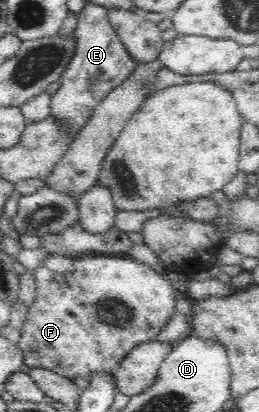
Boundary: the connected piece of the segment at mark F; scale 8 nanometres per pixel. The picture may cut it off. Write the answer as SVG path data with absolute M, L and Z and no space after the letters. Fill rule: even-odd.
M86 256L73 259L71 269L65 273L55 273L41 265L34 269L34 280L37 286L35 301L29 306L18 343L24 355L24 364L31 369L55 371L72 380L89 378L93 373L113 374L137 345L156 339L159 331L177 312L175 303L179 293L173 288L171 280L133 259Z

